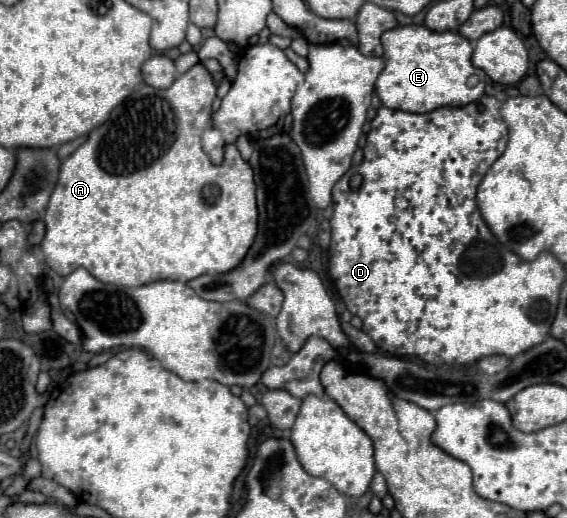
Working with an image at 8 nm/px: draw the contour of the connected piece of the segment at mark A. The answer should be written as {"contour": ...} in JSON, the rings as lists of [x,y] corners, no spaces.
{"contour":[[[198,63],[198,65],[194,65],[190,71],[186,71],[184,75],[180,75],[180,77],[172,83],[172,87],[168,87],[168,89],[164,89],[164,91],[162,91],[162,89],[148,87],[148,85],[140,85],[140,87],[136,87],[136,91],[134,91],[122,105],[118,105],[118,107],[110,113],[108,121],[90,133],[88,141],[86,141],[84,145],[80,145],[80,147],[78,147],[78,149],[76,149],[76,151],[62,163],[62,167],[60,167],[60,179],[58,179],[58,183],[56,183],[56,189],[54,189],[54,193],[52,193],[52,197],[50,197],[50,203],[48,203],[48,207],[46,207],[46,213],[44,213],[46,233],[44,233],[44,239],[42,239],[40,247],[42,247],[42,253],[44,253],[44,257],[46,257],[46,269],[48,269],[48,275],[51,271],[58,273],[58,275],[70,275],[76,267],[84,267],[84,269],[88,269],[92,275],[96,275],[96,279],[104,279],[104,283],[122,285],[122,287],[140,287],[140,285],[144,285],[144,283],[152,283],[152,281],[156,281],[156,279],[180,279],[180,281],[188,283],[188,281],[192,281],[192,279],[196,279],[196,277],[200,277],[200,275],[218,275],[218,273],[226,273],[226,271],[230,271],[232,267],[236,267],[236,265],[244,259],[246,251],[250,249],[250,245],[252,245],[252,241],[254,241],[254,237],[256,237],[256,219],[258,219],[258,211],[256,211],[256,195],[254,195],[254,193],[256,193],[256,185],[254,185],[254,179],[252,179],[252,169],[250,169],[250,165],[240,157],[236,145],[228,145],[228,147],[226,147],[226,161],[224,161],[222,165],[218,165],[218,167],[212,165],[210,159],[208,159],[208,155],[202,151],[200,137],[202,137],[202,131],[210,125],[212,101],[214,101],[214,99],[216,99],[216,85],[214,85],[210,73]]]}

